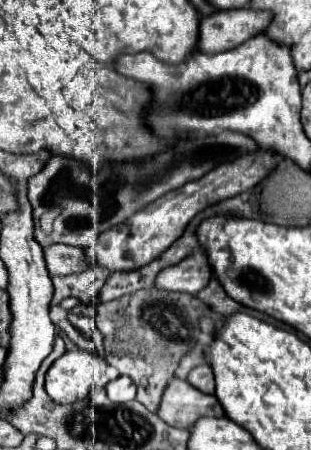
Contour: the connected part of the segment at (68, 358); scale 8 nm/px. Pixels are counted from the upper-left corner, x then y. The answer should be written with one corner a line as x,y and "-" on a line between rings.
65,351
47,371
45,389
55,403
85,399
101,377
99,357
93,351

